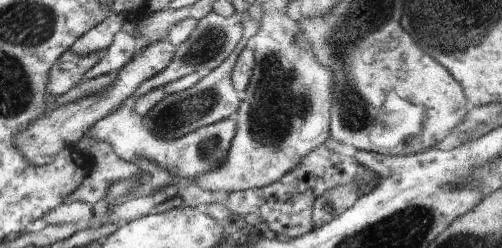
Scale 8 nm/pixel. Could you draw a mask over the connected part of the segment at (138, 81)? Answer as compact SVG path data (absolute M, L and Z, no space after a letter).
M188 18L184 22L180 22L173 28L172 32L166 39L160 40L160 42L154 42L150 44L148 48L144 49L142 54L139 54L126 68L120 70L118 80L104 92L100 94L92 94L92 96L84 96L82 100L78 100L76 103L66 104L66 106L60 106L60 108L52 108L52 112L46 113L36 124L33 124L27 130L24 130L18 138L16 138L16 146L26 154L26 158L36 164L36 166L46 166L50 164L64 148L68 148L71 145L78 145L80 140L96 126L104 118L107 118L110 114L117 112L124 102L128 98L132 98L138 91L138 88L162 74L164 70L174 63L177 56L179 47L194 34L196 26L200 22L196 18Z

